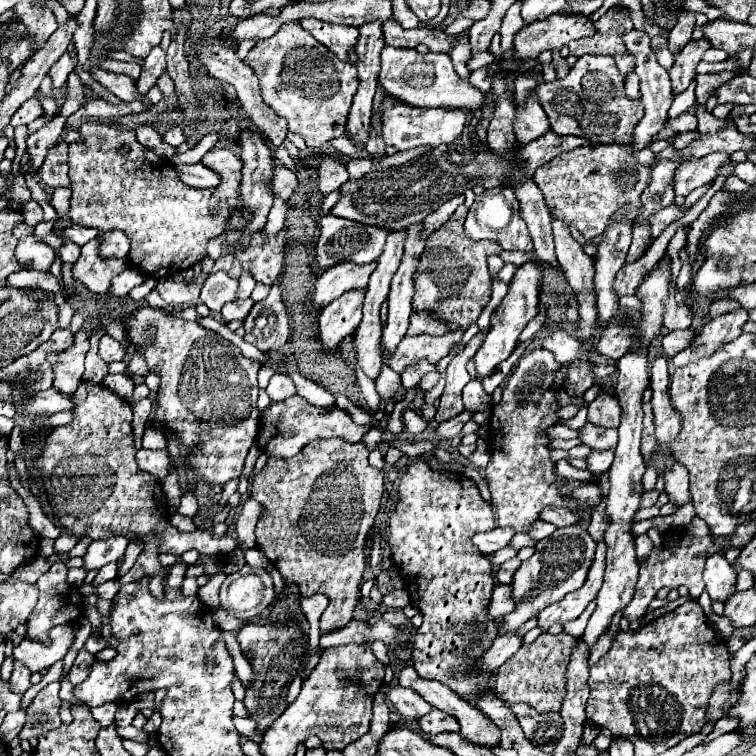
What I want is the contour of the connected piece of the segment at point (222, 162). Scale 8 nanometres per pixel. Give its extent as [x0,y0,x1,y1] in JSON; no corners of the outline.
[202,148,242,210]

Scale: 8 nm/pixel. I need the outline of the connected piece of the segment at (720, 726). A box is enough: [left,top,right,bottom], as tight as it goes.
[700,716,738,744]

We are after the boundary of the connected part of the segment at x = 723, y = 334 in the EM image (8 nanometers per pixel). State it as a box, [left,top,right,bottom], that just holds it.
[672,308,748,366]

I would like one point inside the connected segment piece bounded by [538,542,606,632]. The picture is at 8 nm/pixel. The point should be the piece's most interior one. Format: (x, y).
(573, 605)

